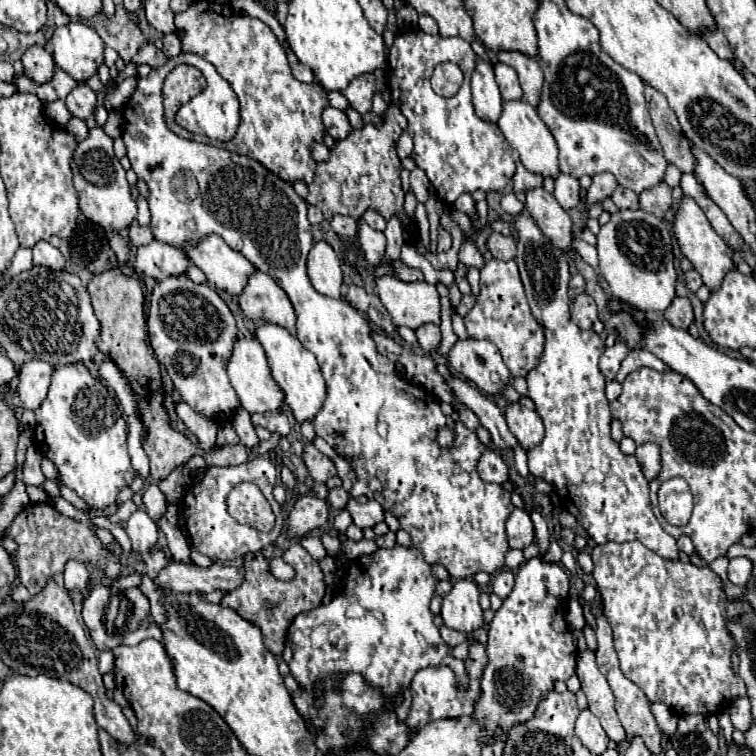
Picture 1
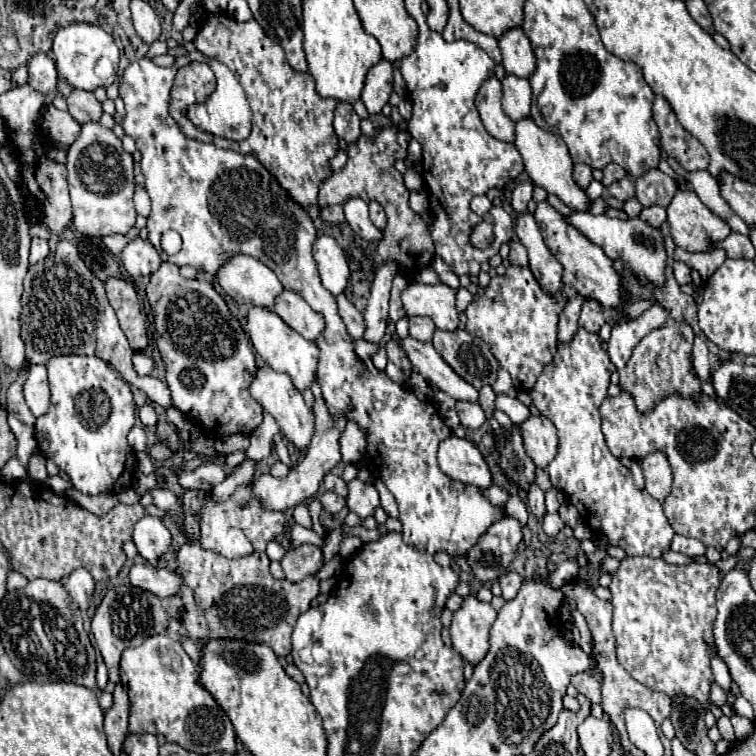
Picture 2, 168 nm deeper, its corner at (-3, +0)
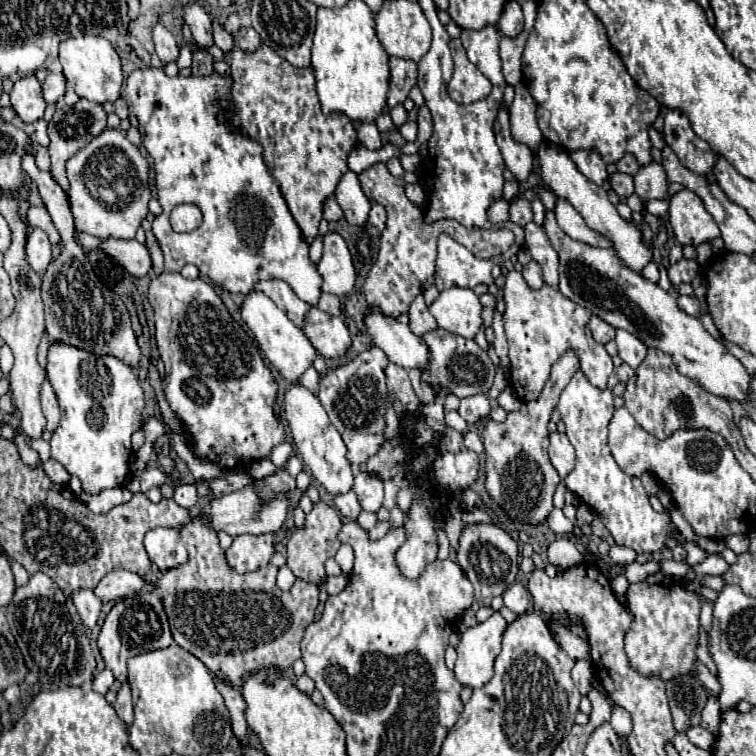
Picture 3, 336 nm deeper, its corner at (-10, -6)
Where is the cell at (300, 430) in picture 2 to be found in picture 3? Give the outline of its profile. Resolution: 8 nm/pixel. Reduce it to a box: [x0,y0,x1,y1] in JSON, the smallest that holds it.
[286,385,354,495]

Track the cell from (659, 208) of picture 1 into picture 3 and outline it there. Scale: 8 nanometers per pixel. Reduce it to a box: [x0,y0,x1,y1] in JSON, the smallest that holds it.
[634,161,668,201]

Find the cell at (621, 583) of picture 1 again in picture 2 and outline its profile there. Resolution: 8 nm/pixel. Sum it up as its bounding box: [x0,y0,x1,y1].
[609,557,721,709]

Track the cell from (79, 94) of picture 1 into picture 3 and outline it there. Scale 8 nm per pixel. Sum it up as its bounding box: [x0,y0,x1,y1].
[48,99,106,189]

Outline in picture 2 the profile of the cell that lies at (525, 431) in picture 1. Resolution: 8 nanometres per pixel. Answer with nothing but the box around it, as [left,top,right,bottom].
[519,415,557,469]

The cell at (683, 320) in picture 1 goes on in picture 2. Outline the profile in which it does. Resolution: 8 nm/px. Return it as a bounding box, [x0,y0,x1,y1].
[619,319,701,411]

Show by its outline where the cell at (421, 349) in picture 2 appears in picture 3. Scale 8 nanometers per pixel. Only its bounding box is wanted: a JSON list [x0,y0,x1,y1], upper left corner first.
[364,307,430,369]

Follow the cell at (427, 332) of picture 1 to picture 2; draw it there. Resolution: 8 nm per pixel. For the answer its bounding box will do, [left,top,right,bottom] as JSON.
[409,317,437,343]

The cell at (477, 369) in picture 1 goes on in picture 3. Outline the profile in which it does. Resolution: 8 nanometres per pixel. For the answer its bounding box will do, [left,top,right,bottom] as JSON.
[420,329,496,397]

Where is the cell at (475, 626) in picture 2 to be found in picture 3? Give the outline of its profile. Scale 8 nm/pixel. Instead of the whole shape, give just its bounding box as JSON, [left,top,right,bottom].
[454,613,508,689]

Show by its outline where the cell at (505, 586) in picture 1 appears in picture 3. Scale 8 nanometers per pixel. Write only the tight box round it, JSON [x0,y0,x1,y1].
[504,583,530,615]

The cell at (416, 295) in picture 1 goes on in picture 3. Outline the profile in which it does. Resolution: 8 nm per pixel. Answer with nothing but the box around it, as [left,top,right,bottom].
[430,287,482,339]

